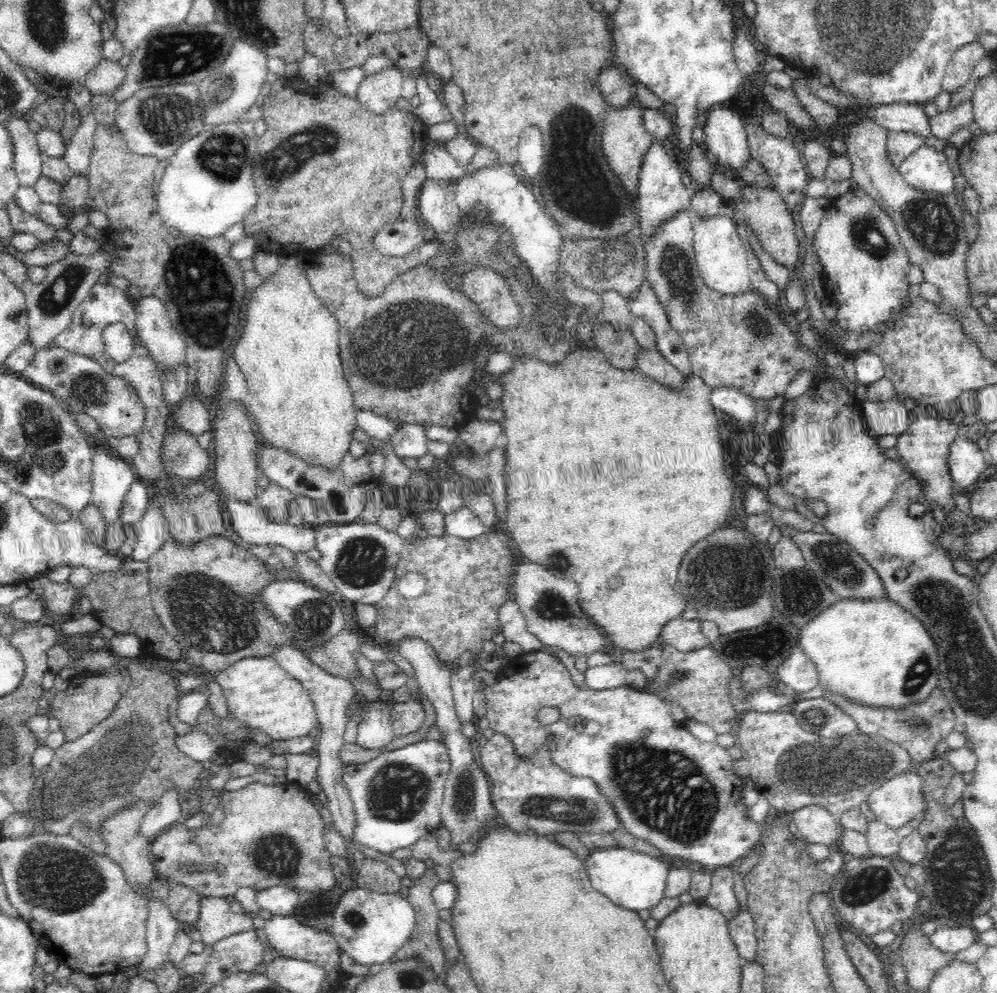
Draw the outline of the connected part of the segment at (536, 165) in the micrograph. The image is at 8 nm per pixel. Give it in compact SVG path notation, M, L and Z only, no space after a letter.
M536 125L528 126L520 133L517 146L519 160L517 163L522 165L523 172L526 172L528 178L534 178L542 170L544 139L544 134Z

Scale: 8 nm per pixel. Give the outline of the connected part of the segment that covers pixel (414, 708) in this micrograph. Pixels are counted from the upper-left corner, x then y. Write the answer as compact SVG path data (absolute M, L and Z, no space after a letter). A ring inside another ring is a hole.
M410 699L407 702L396 703L391 712L390 722L395 736L408 736L418 732L424 726L424 709L422 703Z

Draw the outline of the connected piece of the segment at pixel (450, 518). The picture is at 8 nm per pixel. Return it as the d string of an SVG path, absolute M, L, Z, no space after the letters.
M463 504L458 510L444 515L444 530L445 534L450 536L470 540L484 533L486 526L475 516L471 508Z

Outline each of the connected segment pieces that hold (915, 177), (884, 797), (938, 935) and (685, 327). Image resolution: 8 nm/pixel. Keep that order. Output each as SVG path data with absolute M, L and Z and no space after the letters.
M924 144L904 158L899 171L916 190L934 194L953 194L956 188L954 172L942 151Z
M911 769L878 784L865 801L880 822L898 830L924 813L923 786L924 778Z
M952 923L942 924L929 936L931 946L942 952L956 954L976 942L974 929L969 926L953 927Z
M685 207L666 218L644 240L644 280L656 293L672 328L682 337L693 375L702 378L712 390L734 388L756 400L784 396L796 374L816 366L822 354L800 347L798 335L770 309L770 300L754 290L724 296L705 285L695 261L694 220Z

